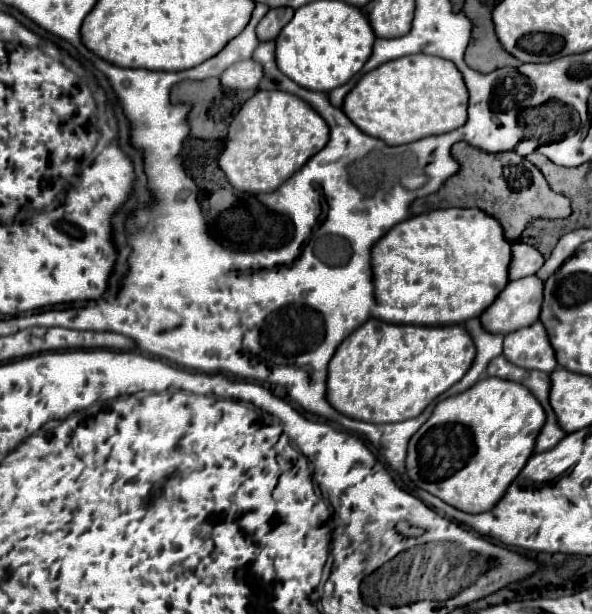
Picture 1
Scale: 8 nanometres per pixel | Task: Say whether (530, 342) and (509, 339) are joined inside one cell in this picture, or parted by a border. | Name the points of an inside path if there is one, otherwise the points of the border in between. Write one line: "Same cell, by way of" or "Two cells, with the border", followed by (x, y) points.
Same cell, by way of (520, 342)

